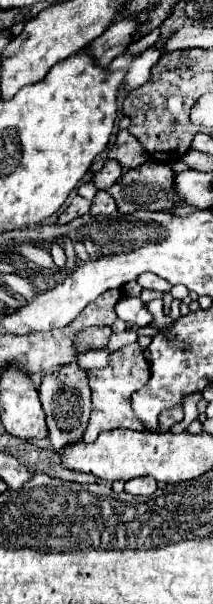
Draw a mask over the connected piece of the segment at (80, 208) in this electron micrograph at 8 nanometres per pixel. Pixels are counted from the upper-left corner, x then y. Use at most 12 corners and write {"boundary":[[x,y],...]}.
{"boundary":[[76,195],[66,211],[58,217],[58,225],[88,213],[90,201]]}

